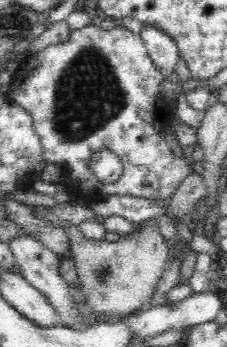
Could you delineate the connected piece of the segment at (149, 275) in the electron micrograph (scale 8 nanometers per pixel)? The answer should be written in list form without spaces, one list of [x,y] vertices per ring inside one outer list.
[[[162,215],[148,219],[135,232],[123,236],[122,239],[112,243],[108,243],[105,240],[86,239],[79,231],[79,227],[66,227],[65,235],[69,239],[70,251],[74,254],[73,261],[77,269],[78,279],[82,283],[80,291],[71,289],[71,297],[74,298],[75,305],[79,306],[79,313],[83,315],[83,321],[98,322],[98,317],[108,315],[108,313],[129,315],[135,310],[140,310],[141,306],[146,305],[147,302],[150,302],[160,276],[164,273],[166,263],[172,256],[171,243],[163,237],[159,226],[156,225],[157,219],[161,220],[161,217]]]

